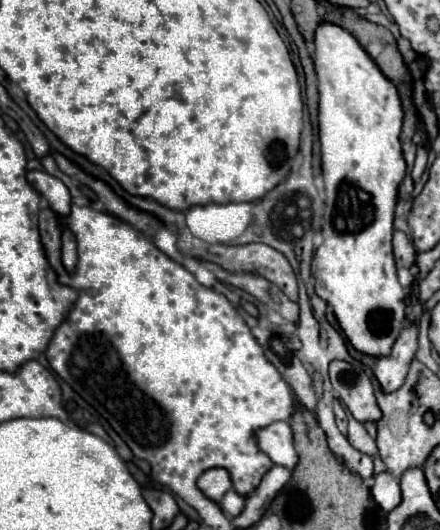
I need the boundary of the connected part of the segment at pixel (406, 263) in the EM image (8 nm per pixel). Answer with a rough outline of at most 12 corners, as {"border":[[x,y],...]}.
{"border":[[394,231],[394,257],[400,269],[414,265],[416,249],[402,231]]}

